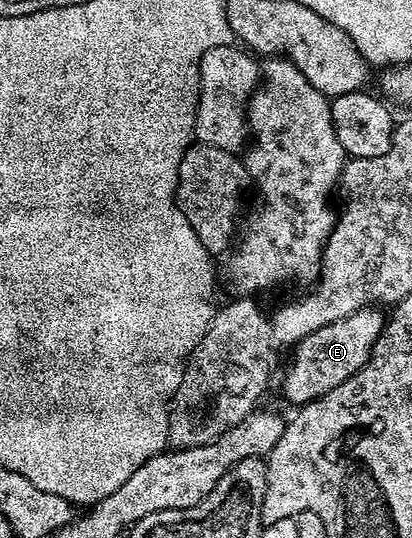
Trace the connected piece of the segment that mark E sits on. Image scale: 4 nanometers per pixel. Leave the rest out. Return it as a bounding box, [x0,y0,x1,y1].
[282,306,388,405]

